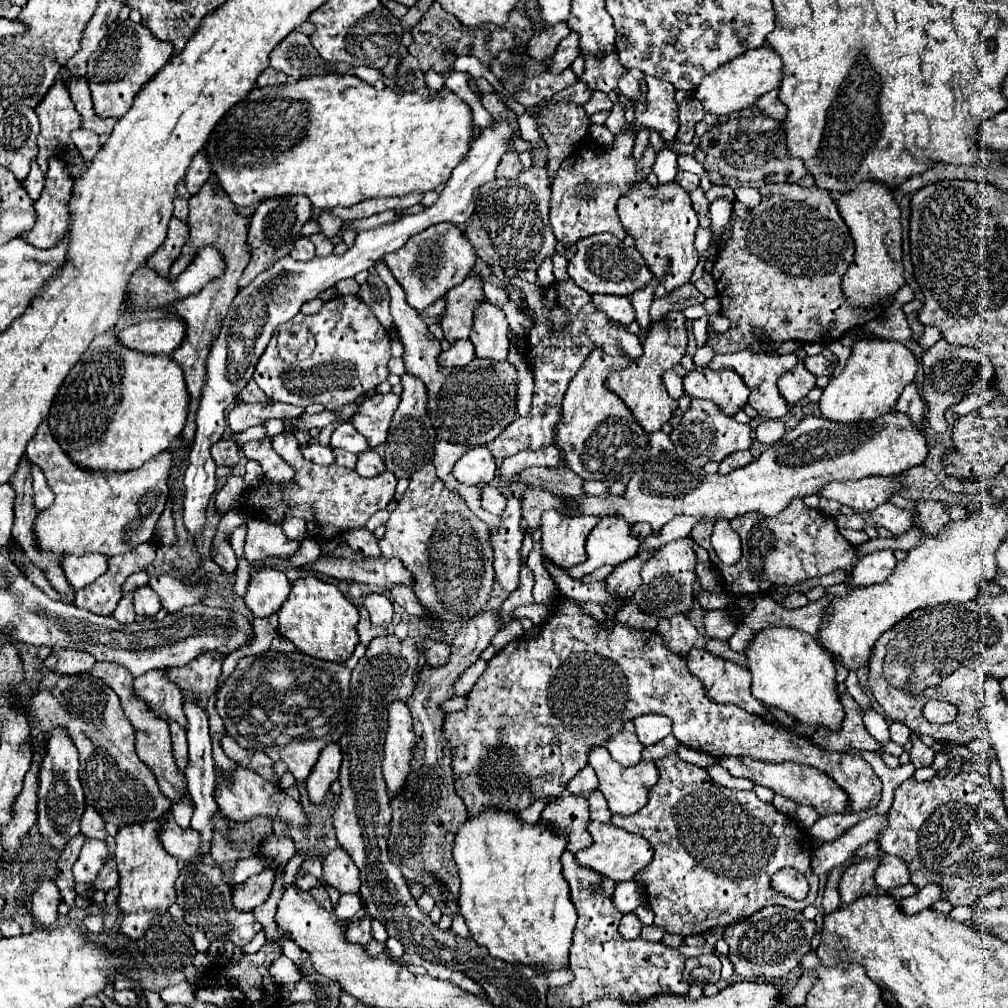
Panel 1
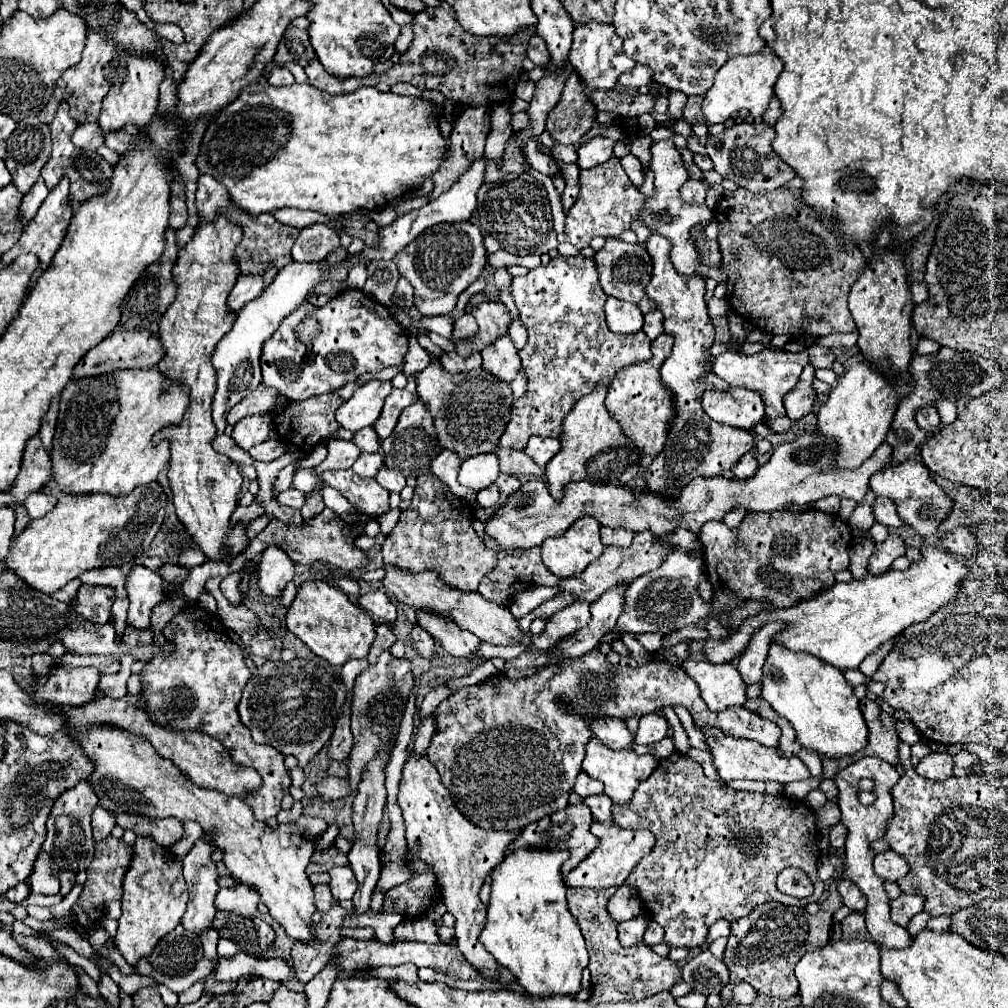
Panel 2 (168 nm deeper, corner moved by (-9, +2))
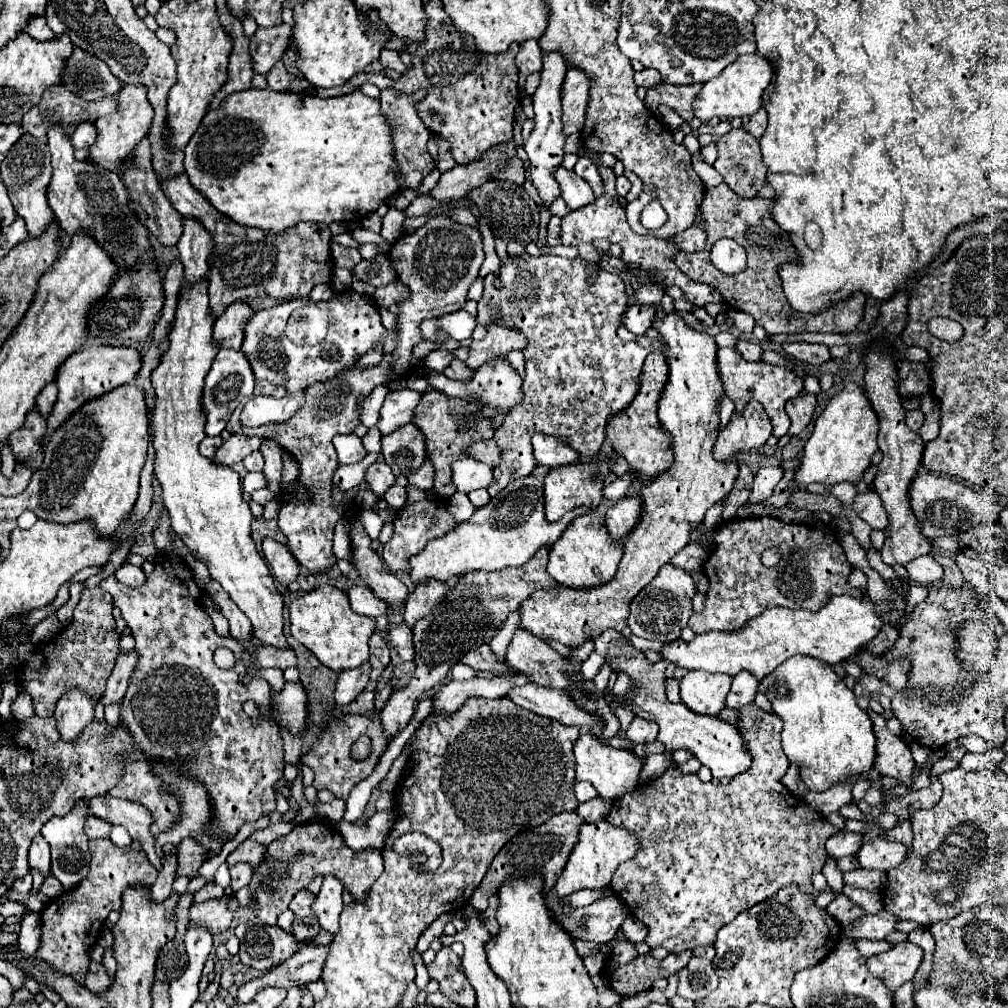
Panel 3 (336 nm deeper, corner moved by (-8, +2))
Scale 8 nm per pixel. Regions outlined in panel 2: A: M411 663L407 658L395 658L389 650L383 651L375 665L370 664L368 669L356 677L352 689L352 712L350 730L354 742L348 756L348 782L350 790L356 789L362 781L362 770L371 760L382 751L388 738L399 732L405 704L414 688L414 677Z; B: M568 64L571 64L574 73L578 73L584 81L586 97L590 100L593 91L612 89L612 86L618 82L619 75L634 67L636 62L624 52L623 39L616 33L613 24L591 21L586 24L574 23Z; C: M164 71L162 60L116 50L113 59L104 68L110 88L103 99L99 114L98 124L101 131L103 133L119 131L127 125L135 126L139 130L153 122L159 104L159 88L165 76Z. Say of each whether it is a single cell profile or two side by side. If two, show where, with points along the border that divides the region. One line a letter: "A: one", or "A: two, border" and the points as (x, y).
A: one
B: one
C: one

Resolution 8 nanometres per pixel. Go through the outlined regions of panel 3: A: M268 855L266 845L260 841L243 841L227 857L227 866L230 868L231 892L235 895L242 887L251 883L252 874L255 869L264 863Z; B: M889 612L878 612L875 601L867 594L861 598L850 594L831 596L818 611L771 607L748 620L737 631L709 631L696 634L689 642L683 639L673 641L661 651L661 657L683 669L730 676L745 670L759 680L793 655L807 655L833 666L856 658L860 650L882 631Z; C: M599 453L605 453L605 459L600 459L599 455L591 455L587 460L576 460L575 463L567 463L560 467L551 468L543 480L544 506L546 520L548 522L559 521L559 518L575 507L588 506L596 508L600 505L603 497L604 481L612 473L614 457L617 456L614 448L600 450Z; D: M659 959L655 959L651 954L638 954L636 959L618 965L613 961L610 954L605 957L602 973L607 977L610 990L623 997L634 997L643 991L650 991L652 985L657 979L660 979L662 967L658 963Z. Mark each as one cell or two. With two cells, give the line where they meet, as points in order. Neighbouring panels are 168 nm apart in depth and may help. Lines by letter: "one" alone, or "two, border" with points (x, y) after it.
A: two, border (230, 868), (237, 863), (245, 863), (253, 871)
B: one
C: one
D: one

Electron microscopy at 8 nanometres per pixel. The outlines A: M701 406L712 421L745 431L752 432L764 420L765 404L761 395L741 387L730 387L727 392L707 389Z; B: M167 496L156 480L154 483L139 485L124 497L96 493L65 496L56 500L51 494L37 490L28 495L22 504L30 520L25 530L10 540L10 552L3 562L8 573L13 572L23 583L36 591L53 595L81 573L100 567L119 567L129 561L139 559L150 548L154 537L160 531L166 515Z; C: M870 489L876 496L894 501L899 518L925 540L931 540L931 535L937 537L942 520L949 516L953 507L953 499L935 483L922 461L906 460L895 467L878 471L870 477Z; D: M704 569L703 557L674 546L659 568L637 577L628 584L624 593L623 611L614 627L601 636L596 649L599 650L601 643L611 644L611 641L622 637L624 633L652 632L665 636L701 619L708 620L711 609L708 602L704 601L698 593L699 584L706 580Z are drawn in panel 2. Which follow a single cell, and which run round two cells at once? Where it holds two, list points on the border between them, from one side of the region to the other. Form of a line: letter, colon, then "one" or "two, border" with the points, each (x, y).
A: one
B: two, border (58, 500), (44, 515), (30, 520)
C: one
D: one

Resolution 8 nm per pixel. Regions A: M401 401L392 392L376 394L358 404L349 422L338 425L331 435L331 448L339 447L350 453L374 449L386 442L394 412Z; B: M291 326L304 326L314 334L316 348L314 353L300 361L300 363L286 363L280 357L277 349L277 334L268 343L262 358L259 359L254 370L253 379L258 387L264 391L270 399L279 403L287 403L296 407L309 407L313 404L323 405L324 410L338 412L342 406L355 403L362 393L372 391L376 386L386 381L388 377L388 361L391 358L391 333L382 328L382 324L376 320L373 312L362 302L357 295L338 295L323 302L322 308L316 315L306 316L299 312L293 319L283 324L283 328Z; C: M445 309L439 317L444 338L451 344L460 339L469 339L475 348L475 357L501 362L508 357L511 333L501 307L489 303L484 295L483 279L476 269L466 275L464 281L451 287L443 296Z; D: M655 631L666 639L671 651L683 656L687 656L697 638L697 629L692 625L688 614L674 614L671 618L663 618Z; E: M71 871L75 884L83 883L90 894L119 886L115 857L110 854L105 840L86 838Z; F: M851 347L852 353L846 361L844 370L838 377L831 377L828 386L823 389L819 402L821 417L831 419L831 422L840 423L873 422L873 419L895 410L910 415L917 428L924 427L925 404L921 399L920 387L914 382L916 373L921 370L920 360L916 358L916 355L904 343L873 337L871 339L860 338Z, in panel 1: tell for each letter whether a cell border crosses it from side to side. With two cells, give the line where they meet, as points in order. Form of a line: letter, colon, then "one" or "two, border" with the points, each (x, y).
A: two, border (348, 422), (365, 439), (368, 447)
B: one
C: two, border (485, 298), (481, 299), (472, 311), (469, 338)
D: one
E: two, border (110, 854), (94, 879), (93, 887), (95, 889)
F: two, border (913, 382), (910, 382), (901, 391), (895, 403), (895, 409)

